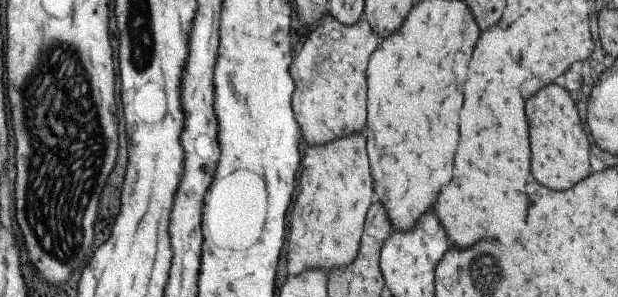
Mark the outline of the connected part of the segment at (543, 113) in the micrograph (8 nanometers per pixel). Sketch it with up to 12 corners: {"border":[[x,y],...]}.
{"border":[[567,90],[525,100],[533,178],[551,190],[589,174]]}

